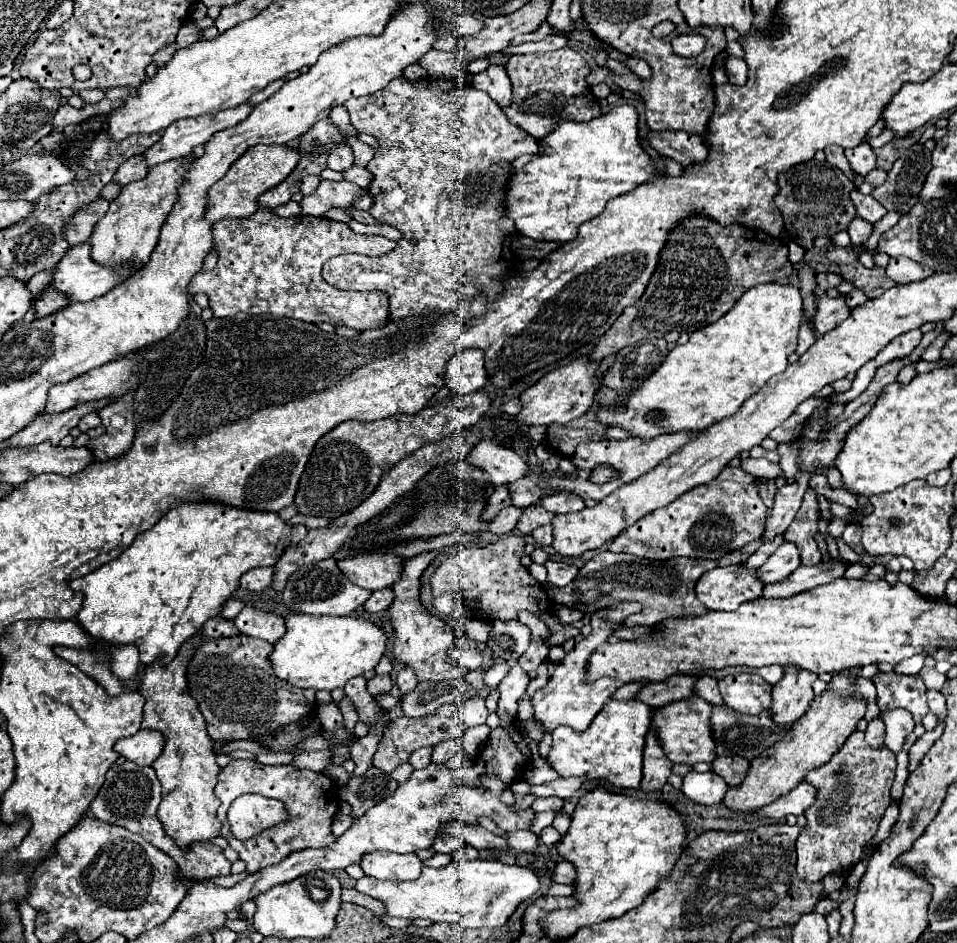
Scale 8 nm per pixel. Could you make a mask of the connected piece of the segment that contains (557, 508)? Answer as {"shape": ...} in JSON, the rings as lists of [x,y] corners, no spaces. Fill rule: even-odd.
{"shape":[[[559,491],[553,495],[545,495],[541,499],[541,505],[551,511],[551,513],[569,513],[569,511],[583,511],[585,509],[585,501],[571,493],[571,491]]]}

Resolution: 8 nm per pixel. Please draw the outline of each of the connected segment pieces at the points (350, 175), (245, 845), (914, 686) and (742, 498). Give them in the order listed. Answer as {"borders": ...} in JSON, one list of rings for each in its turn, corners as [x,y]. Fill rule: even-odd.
{"borders":[[[[353,165],[351,169],[345,171],[343,177],[345,177],[347,181],[351,181],[351,183],[363,187],[363,189],[367,189],[367,187],[371,185],[371,177],[373,177],[373,175],[371,175],[365,167],[357,167],[357,165]]],[[[233,759],[225,769],[221,769],[215,795],[221,799],[221,807],[217,809],[217,819],[221,821],[221,835],[229,841],[229,847],[233,847],[239,853],[239,859],[245,861],[247,873],[255,873],[263,867],[277,865],[291,851],[307,849],[307,847],[329,847],[331,843],[337,841],[337,837],[331,833],[331,823],[333,823],[335,811],[339,809],[339,789],[323,773],[297,769],[293,765],[269,767],[269,765],[261,765],[247,759]],[[243,793],[259,793],[259,795],[269,795],[273,799],[283,801],[289,807],[291,821],[285,825],[271,827],[263,831],[263,835],[257,835],[245,841],[235,839],[227,827],[225,813],[231,801]]],[[[879,673],[873,681],[877,685],[877,705],[881,713],[891,709],[907,709],[913,713],[915,723],[921,723],[921,719],[929,713],[925,685],[919,675],[907,677],[899,673]]],[[[711,481],[693,487],[683,497],[677,497],[663,509],[655,509],[641,517],[633,527],[627,527],[609,545],[613,553],[631,553],[653,561],[671,557],[691,559],[719,559],[753,539],[759,539],[765,531],[767,507],[759,497],[757,483],[731,483]]]]}

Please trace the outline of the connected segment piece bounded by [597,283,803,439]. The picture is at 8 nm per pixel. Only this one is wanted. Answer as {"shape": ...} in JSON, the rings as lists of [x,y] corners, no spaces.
{"shape":[[[761,283],[757,287],[751,287],[741,295],[735,307],[727,311],[727,315],[723,315],[713,325],[707,325],[691,333],[685,345],[673,347],[667,359],[663,361],[663,365],[635,393],[629,395],[629,403],[625,411],[613,413],[613,411],[601,409],[597,417],[601,423],[623,427],[631,431],[631,435],[645,437],[645,439],[651,439],[661,433],[683,431],[683,429],[703,431],[723,421],[725,417],[731,417],[771,377],[787,369],[787,357],[797,349],[797,335],[799,335],[801,321],[803,321],[803,301],[795,285]]]}

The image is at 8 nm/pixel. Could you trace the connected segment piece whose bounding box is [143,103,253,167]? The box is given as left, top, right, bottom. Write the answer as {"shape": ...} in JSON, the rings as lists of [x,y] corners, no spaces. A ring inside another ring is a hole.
{"shape":[[[241,103],[241,105],[233,107],[233,109],[225,109],[225,111],[219,111],[215,115],[191,117],[191,119],[181,119],[179,123],[171,123],[171,127],[167,127],[167,131],[161,135],[161,139],[143,153],[143,161],[145,161],[147,167],[153,167],[153,165],[159,165],[159,163],[177,159],[177,157],[185,157],[185,155],[189,155],[193,151],[195,145],[205,145],[211,139],[211,135],[215,135],[217,131],[235,127],[237,123],[241,123],[243,119],[247,119],[251,111],[253,111],[253,105]]]}

